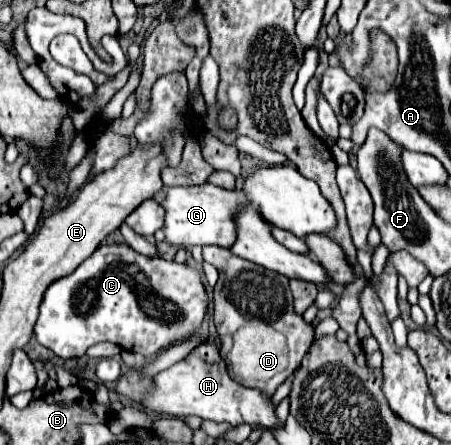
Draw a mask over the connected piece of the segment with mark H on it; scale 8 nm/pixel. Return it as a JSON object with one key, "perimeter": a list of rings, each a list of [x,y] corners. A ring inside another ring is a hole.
{"perimeter":[[[204,342],[196,346],[184,360],[176,362],[170,370],[156,374],[154,384],[140,400],[140,406],[156,414],[170,414],[176,418],[200,416],[202,420],[228,422],[232,426],[238,426],[242,422],[262,424],[266,428],[276,426],[276,414],[270,398],[230,378],[226,370],[226,362],[222,360],[216,342]]]}

